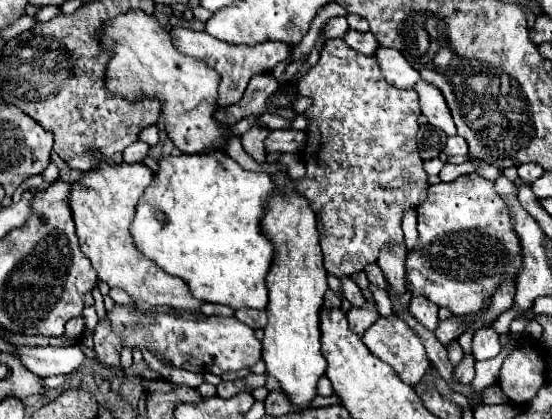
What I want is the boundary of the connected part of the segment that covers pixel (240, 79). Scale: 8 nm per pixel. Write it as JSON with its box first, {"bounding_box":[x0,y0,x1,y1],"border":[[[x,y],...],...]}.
{"bounding_box":[171,26,289,110],"border":[[[179,26],[171,28],[171,40],[173,40],[173,46],[181,54],[187,54],[191,58],[205,62],[209,68],[213,68],[221,76],[217,110],[225,110],[227,106],[237,104],[241,100],[251,76],[271,72],[279,62],[289,58],[289,44],[285,44],[285,42],[263,42],[263,44],[255,44],[255,46],[245,46],[245,44],[233,46],[233,44],[227,44],[227,42],[221,42],[221,40],[209,36],[207,32],[195,32],[191,28],[179,28]]]}

